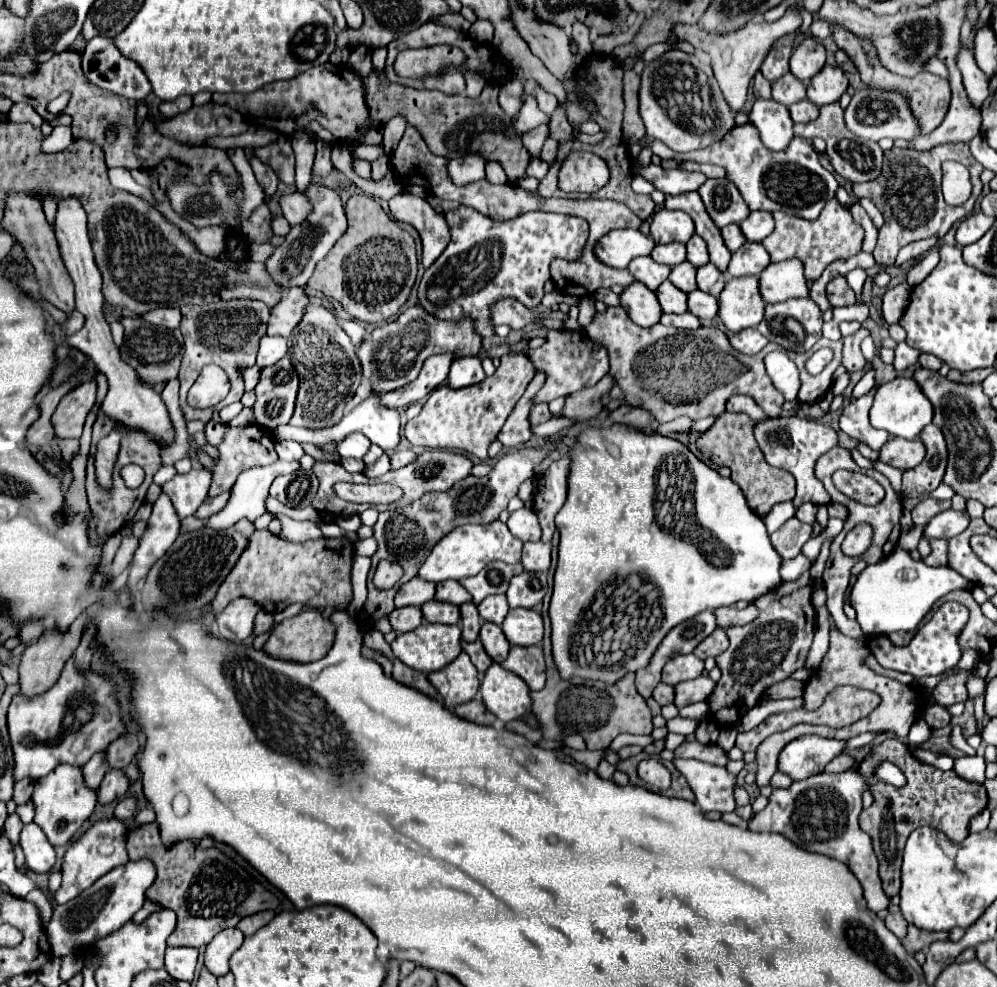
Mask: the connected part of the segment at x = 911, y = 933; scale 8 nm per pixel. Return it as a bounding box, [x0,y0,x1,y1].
[902,924,948,954]

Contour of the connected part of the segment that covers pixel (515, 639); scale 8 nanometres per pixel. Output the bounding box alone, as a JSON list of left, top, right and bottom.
[504,608,544,646]

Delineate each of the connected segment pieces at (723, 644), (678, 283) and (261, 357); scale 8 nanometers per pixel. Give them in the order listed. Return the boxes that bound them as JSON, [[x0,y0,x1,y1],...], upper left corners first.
[[694,628,728,660],[668,262,696,294],[256,336,288,368]]

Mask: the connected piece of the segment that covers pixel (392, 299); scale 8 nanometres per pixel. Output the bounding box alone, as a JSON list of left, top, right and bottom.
[308,194,418,324]

